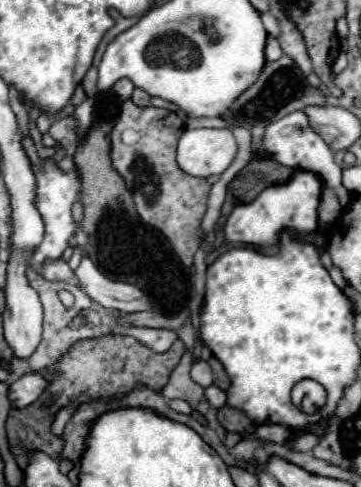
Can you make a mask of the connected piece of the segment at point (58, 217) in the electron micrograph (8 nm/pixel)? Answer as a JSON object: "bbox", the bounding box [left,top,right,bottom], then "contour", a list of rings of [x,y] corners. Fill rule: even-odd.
{"bbox":[30,161,80,271],"contour":[[[46,161],[46,167],[44,171],[40,171],[36,167],[36,179],[38,179],[38,197],[36,197],[36,207],[44,219],[44,225],[46,225],[46,235],[44,235],[44,241],[42,245],[36,249],[36,253],[32,255],[30,259],[30,265],[40,271],[42,263],[46,259],[58,259],[64,249],[68,247],[68,241],[76,229],[76,223],[72,219],[72,213],[70,213],[70,207],[76,199],[80,199],[80,179],[78,179],[78,173],[72,171],[72,173],[62,173],[58,169],[58,165],[54,161]]]}

